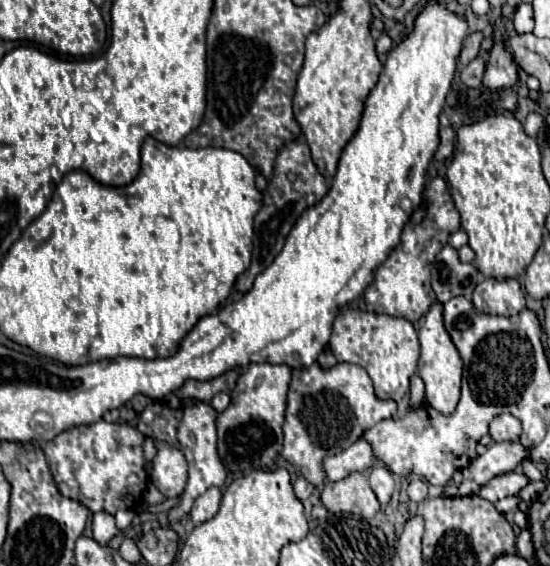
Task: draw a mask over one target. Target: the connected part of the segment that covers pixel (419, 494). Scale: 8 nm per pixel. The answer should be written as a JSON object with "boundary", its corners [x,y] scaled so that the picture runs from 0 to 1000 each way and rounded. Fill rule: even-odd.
{"boundary":[[[747,848],[747,855],[740,859],[740,873],[751,887],[769,887],[780,876],[780,855],[773,848]]]}

